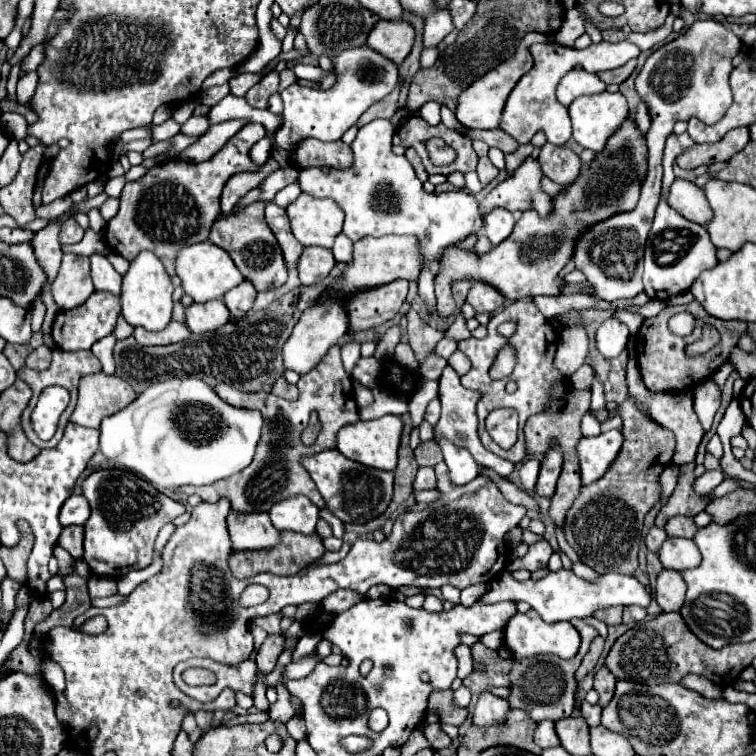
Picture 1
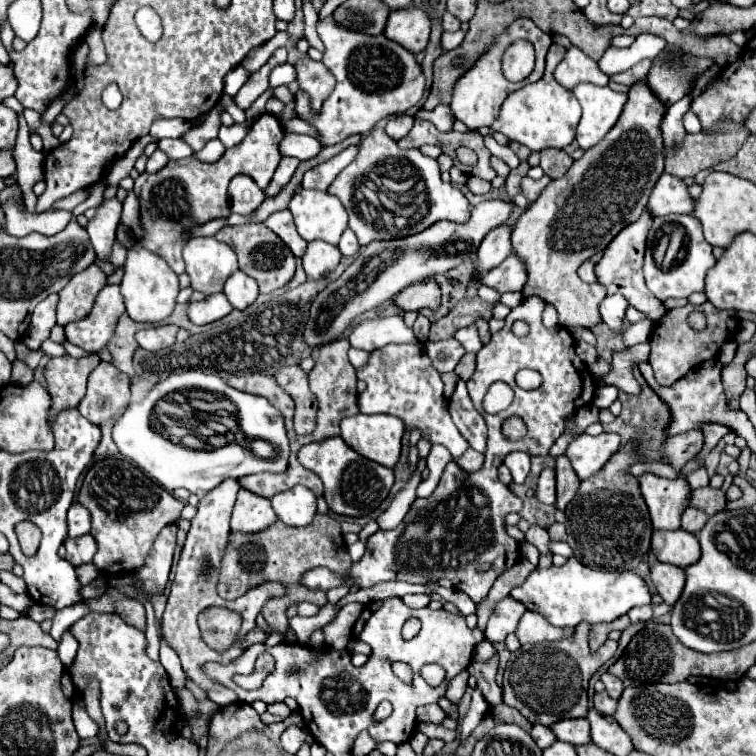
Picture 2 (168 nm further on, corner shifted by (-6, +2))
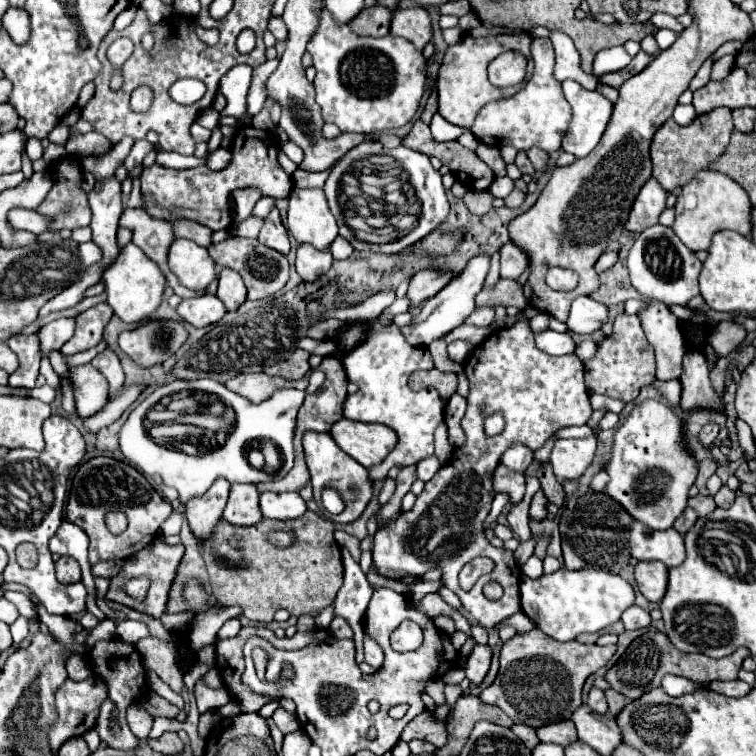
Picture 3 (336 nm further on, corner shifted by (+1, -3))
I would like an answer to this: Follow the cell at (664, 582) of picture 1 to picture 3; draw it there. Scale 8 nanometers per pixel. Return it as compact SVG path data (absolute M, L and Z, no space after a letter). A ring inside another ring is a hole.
M638 562L634 576L636 576L638 590L650 602L662 600L668 584L668 568L662 562Z

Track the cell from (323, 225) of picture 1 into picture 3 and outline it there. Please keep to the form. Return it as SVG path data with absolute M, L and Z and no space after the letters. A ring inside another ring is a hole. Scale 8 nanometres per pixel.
M294 188L290 194L290 200L288 200L288 218L286 220L288 220L290 234L300 244L308 242L318 250L328 248L334 242L334 238L338 236L338 224L336 224L336 218L330 214L330 208L328 208L328 202L326 202L322 188L312 188L312 190Z

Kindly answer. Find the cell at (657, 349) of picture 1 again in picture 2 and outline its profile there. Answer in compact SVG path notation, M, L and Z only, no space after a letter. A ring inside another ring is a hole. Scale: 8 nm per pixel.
M705 301L703 305L691 305L687 303L685 307L677 307L677 309L669 309L667 315L661 319L661 325L653 327L653 335L651 335L651 355L649 355L649 363L655 371L655 379L659 385L673 385L675 381L679 381L681 377L685 377L685 373L689 373L689 369L695 369L697 365L701 365L703 361L717 361L721 347L735 339L739 329L739 317L735 311L719 311L713 305L709 305L709 301ZM691 311L703 311L707 315L707 327L705 331L697 333L687 325L687 315Z

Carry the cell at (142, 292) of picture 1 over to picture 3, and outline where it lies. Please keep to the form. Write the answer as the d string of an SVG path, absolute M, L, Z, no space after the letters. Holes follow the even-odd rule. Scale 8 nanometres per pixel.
M128 242L120 250L120 256L114 260L114 264L108 270L104 270L102 282L106 286L106 302L110 304L114 314L122 322L134 322L134 324L148 320L152 316L152 312L162 302L162 294L166 286L166 278L160 272L160 268L132 242Z

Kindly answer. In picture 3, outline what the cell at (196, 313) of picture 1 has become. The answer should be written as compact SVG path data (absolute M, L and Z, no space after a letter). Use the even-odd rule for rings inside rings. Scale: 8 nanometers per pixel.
M206 294L206 296L200 296L200 298L182 300L178 304L178 314L188 324L192 324L196 328L204 328L204 326L220 322L222 316L226 314L226 308L216 296Z

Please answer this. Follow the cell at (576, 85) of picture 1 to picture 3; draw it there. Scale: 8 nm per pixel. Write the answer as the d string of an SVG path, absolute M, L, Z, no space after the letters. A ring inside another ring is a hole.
M558 30L550 32L550 40L554 44L554 52L556 52L556 68L554 68L554 76L564 82L564 80L574 80L578 84L582 84L586 90L596 90L598 80L594 74L586 74L580 68L580 54L574 48L574 42L566 36L560 34Z

